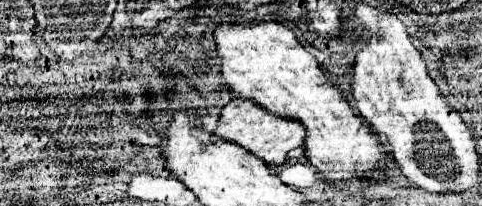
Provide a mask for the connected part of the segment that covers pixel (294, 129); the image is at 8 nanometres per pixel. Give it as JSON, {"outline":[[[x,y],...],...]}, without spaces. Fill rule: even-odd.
{"outline":[[[232,99],[220,111],[218,127],[212,133],[212,141],[232,141],[236,145],[242,145],[246,151],[254,153],[268,165],[282,165],[286,161],[288,151],[302,145],[302,137],[304,137],[302,125],[298,125],[296,121],[284,121],[282,117],[274,117],[272,113],[258,109],[258,105],[246,99]]]}

